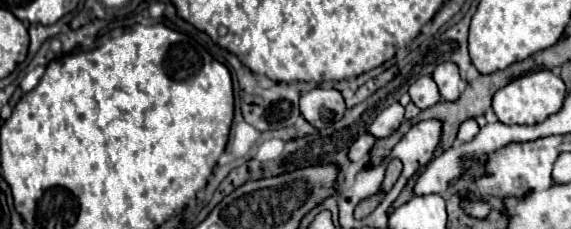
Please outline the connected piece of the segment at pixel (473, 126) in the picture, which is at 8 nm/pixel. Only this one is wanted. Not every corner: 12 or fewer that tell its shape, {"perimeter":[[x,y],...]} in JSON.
{"perimeter":[[468,119],[458,129],[460,141],[472,141],[480,131],[474,119]]}

